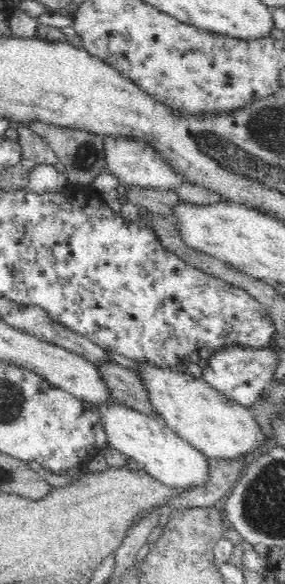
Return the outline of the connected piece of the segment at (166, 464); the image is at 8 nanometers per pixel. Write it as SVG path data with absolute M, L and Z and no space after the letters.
M107 401L97 406L108 443L128 458L137 461L137 467L173 488L191 489L208 480L208 460L203 453L181 439L160 418L140 413L121 403Z

